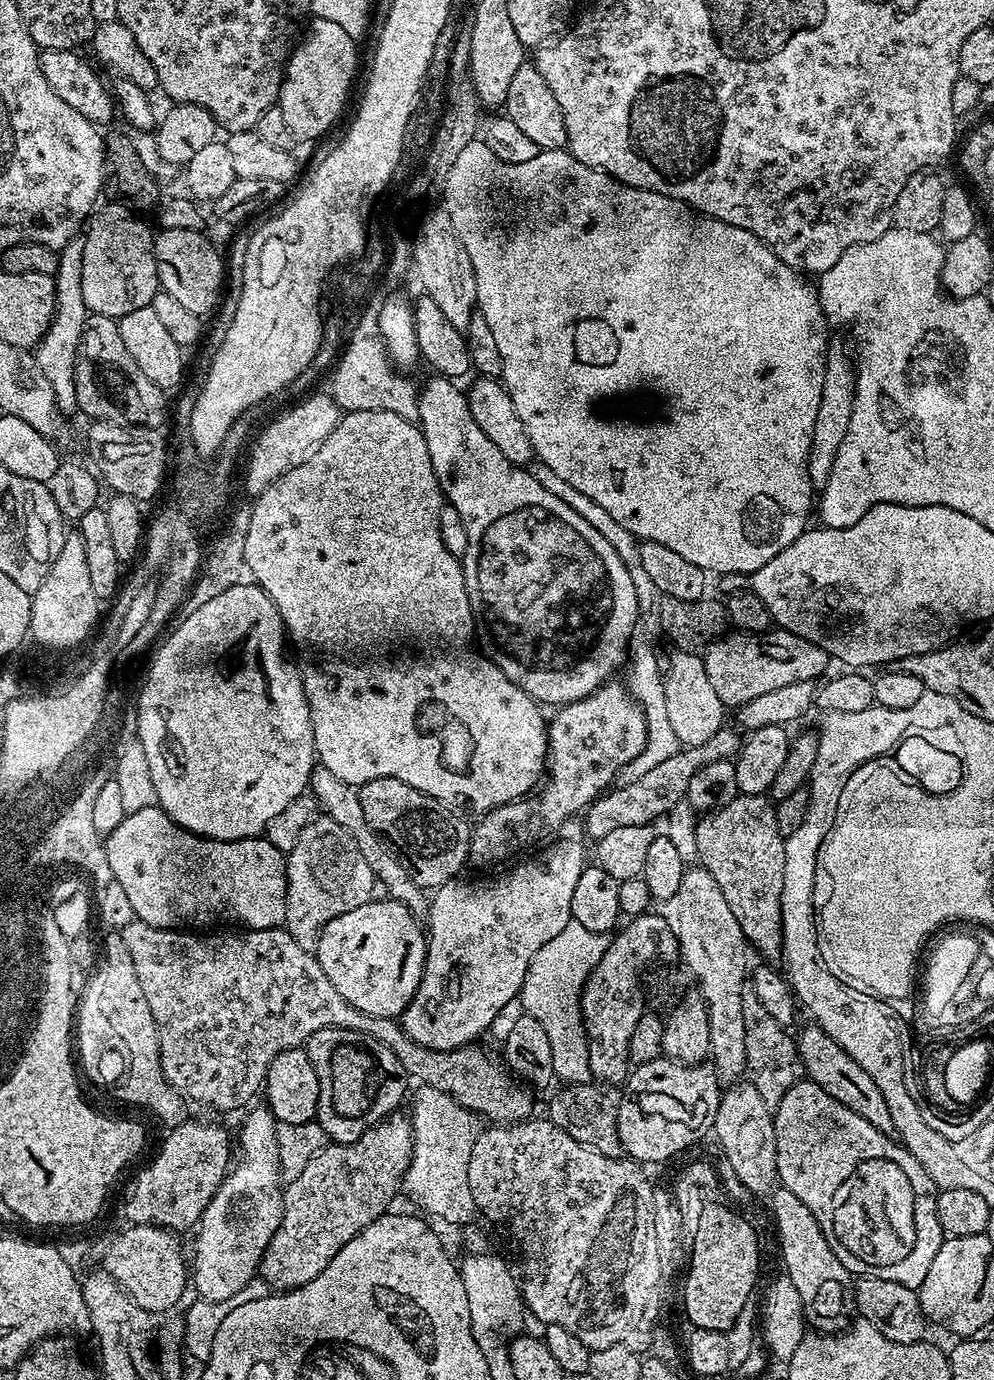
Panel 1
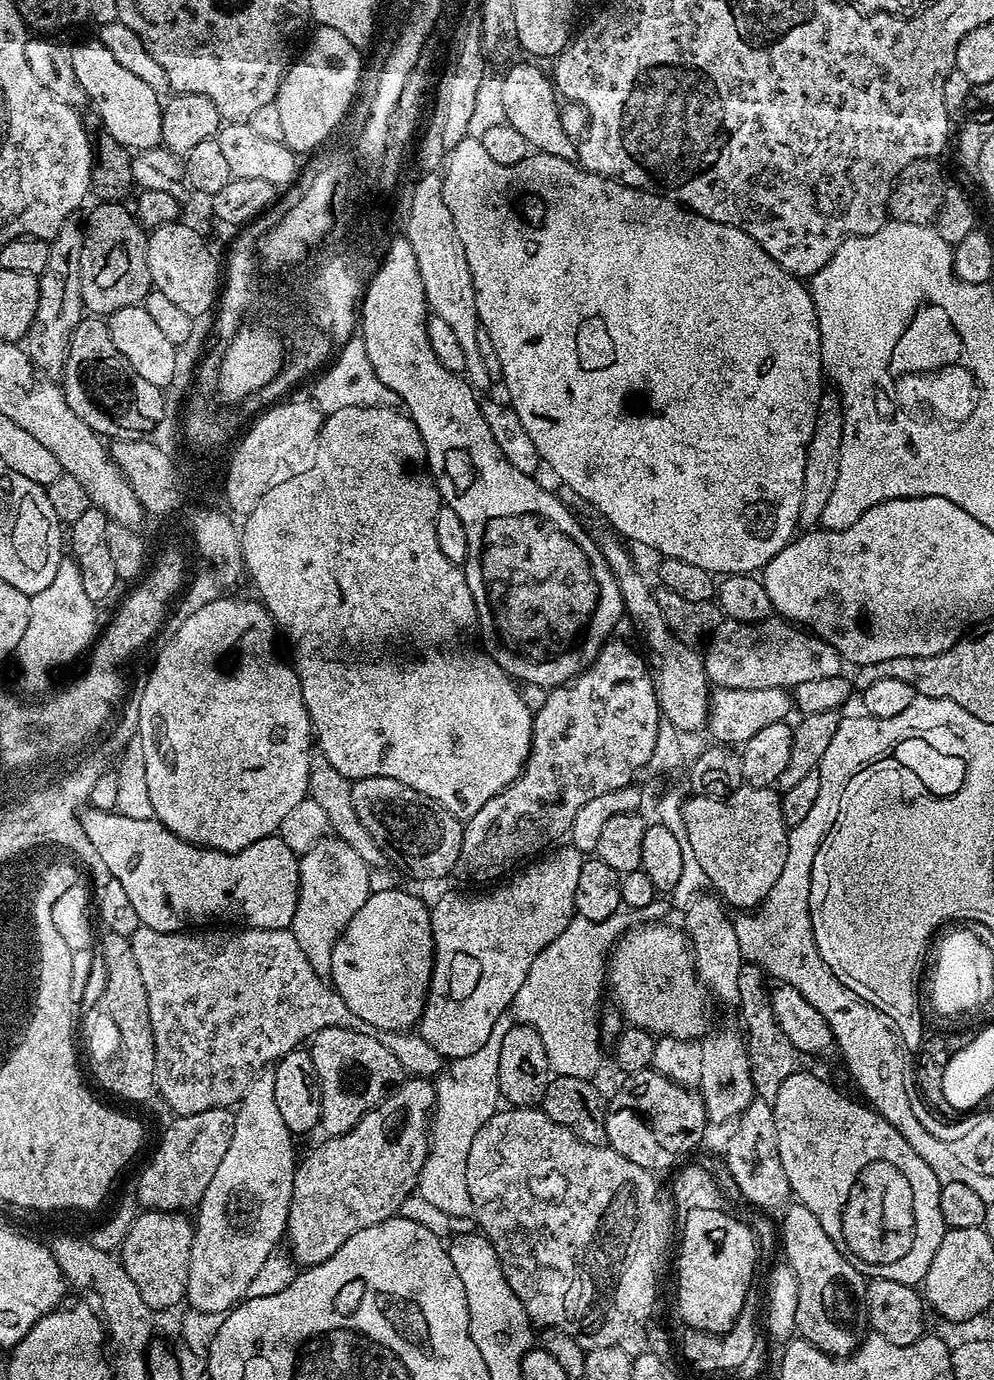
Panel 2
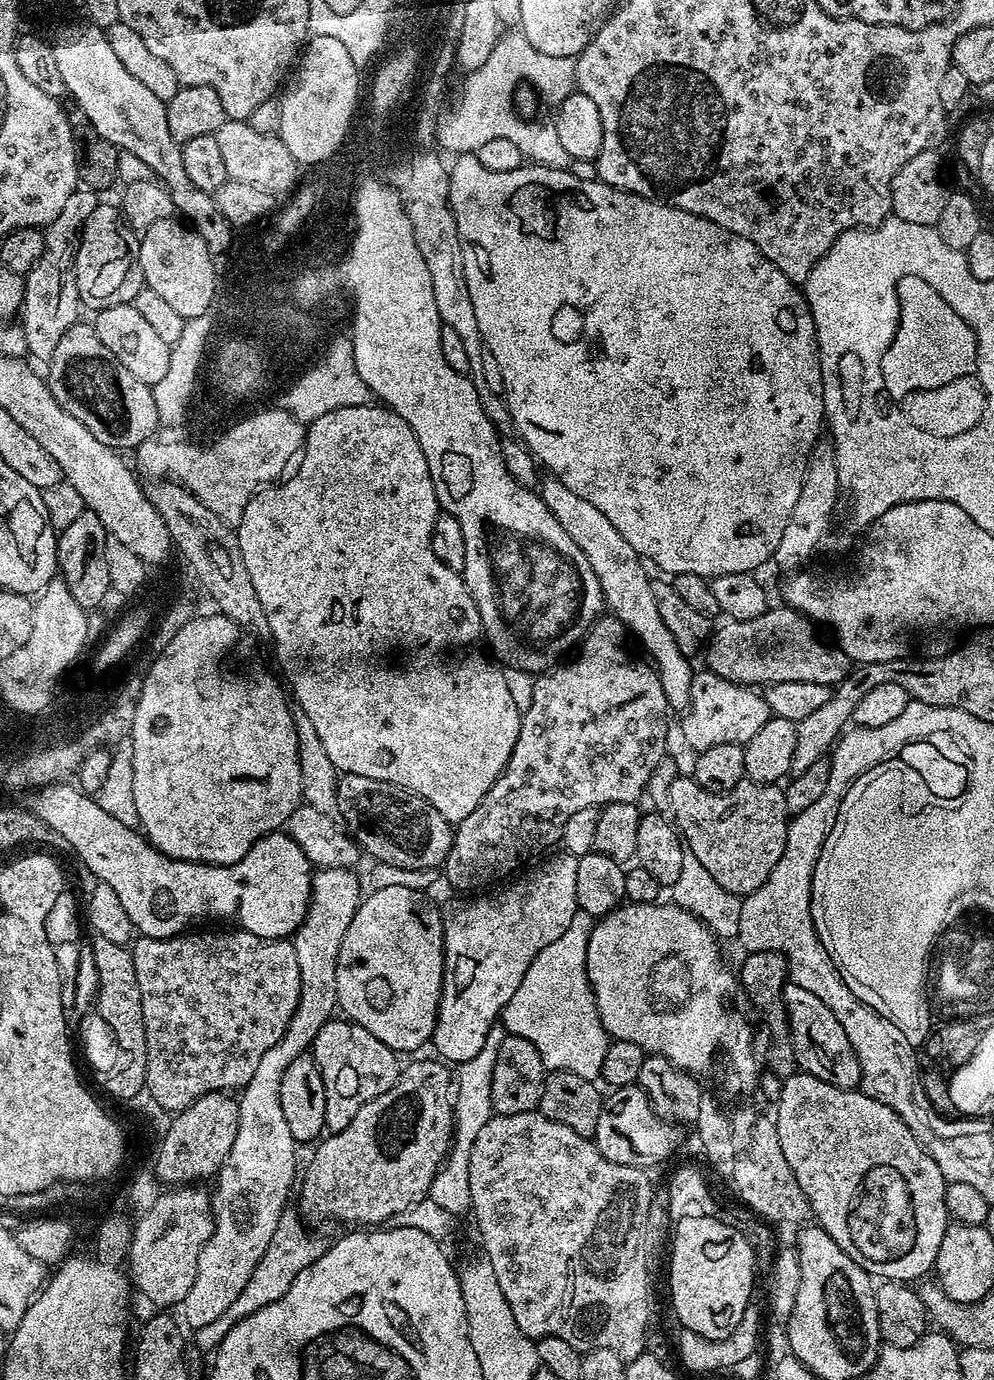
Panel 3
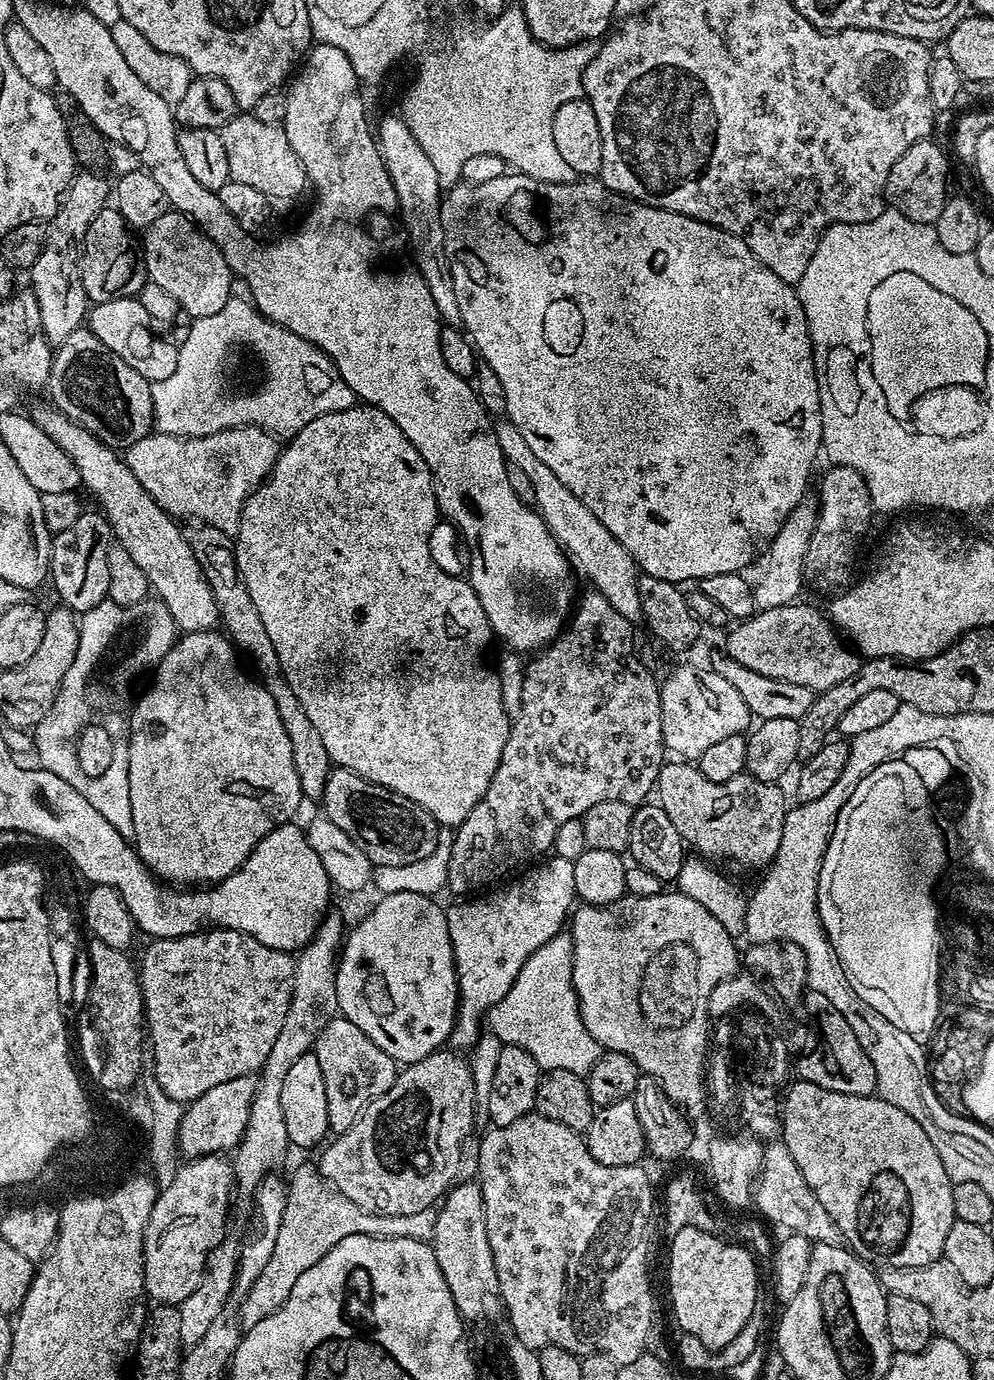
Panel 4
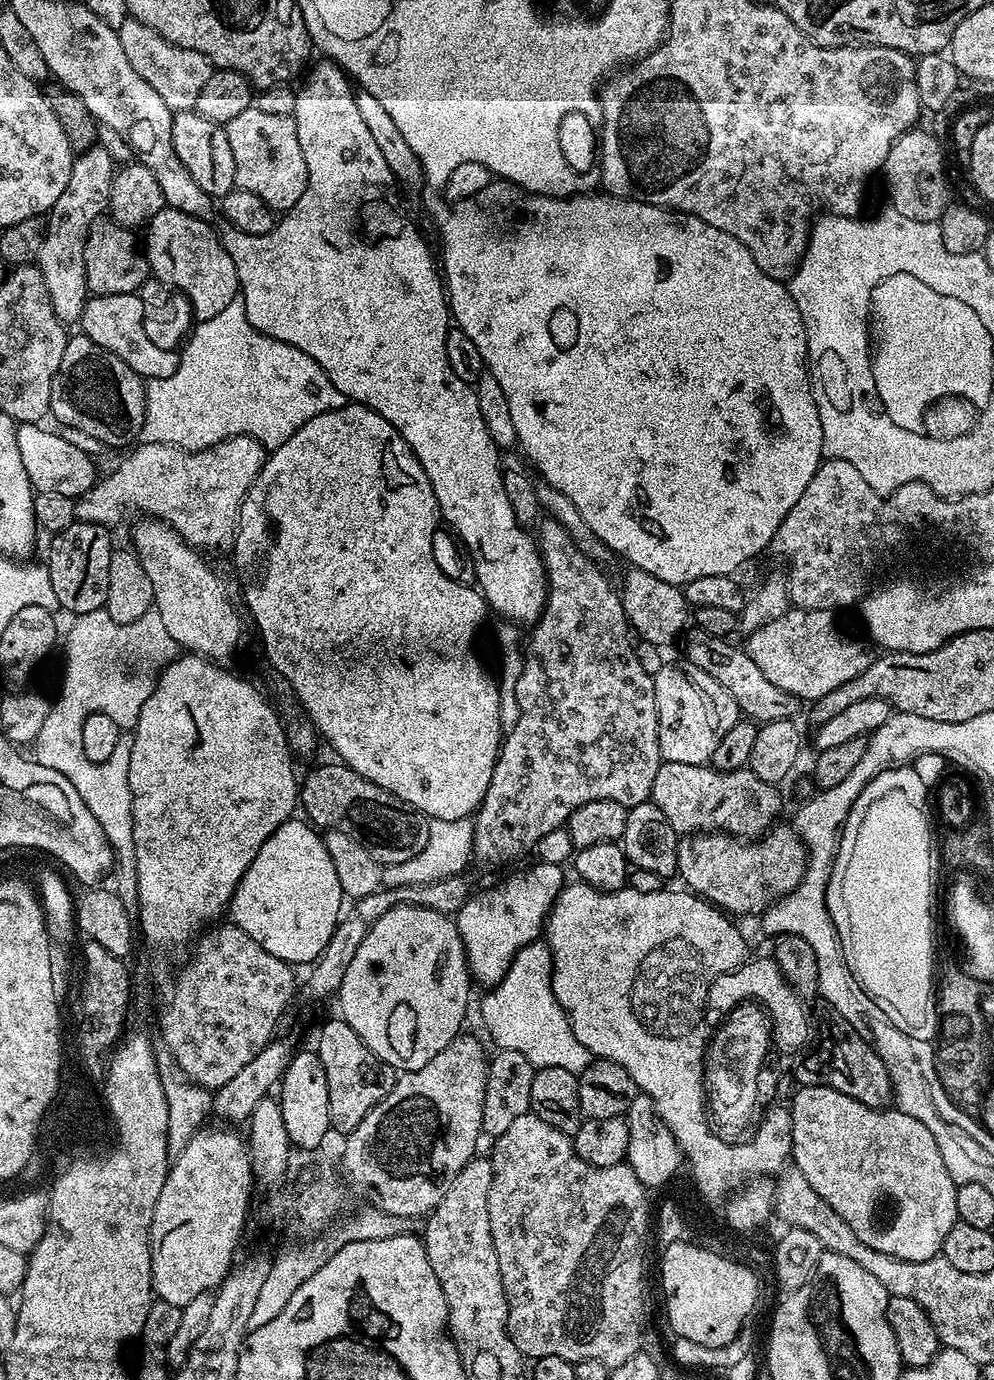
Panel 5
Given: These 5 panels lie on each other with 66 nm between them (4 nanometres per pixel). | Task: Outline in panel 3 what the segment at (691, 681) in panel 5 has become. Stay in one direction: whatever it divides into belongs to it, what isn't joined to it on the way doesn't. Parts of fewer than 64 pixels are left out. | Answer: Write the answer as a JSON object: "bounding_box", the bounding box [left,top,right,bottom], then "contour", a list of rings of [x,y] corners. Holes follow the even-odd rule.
{"bounding_box":[680,670,773,752],"contour":[[[711,670],[697,671],[692,678],[692,689],[687,708],[683,709],[680,732],[692,750],[701,752],[710,746],[748,744],[762,726],[773,717],[770,706],[755,687],[735,684]]]}

